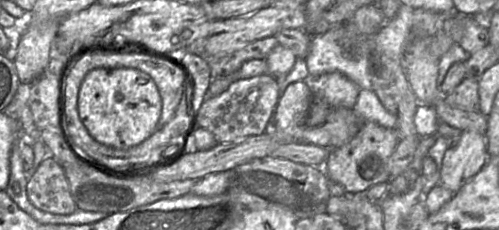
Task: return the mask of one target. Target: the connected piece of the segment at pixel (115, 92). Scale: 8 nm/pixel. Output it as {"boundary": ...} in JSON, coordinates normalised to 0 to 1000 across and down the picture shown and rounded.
{"boundary":[[[194,296],[168,339],[156,413],[158,509],[194,617],[232,648],[275,635],[315,557],[325,430],[307,343],[263,296]]]}

